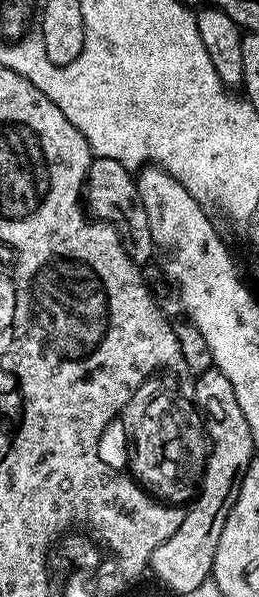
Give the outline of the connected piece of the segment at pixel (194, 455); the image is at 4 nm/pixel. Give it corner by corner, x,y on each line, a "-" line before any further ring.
151,377
148,384
143,385
136,399
137,406
139,405
139,414
138,419
134,422
134,431
132,428
128,434
129,441
132,443
128,470
134,481
155,499
161,500
163,503
186,504
195,497
202,480
202,472
206,469
208,435
199,407
187,395
186,399
178,391
178,386
173,382
173,380
175,381
173,377
162,377
166,378

